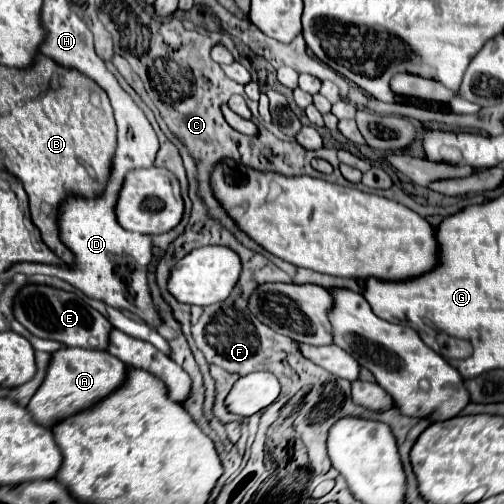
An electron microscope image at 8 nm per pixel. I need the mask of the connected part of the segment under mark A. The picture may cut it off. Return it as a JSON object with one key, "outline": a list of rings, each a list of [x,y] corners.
{"outline":[[[62,347],[60,351],[56,351],[50,357],[46,377],[44,377],[42,385],[38,387],[38,391],[34,393],[34,397],[30,399],[28,411],[40,425],[50,427],[60,417],[74,415],[90,405],[94,405],[96,401],[100,401],[102,397],[112,393],[118,385],[122,385],[124,379],[126,379],[126,365],[120,359],[116,359],[114,355],[110,355],[106,351],[98,351],[98,349]]]}

